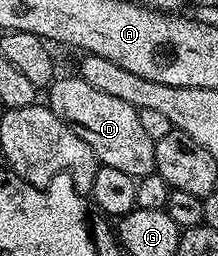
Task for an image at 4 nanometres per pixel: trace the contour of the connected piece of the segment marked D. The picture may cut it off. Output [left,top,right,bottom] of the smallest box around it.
[47,75,154,179]

